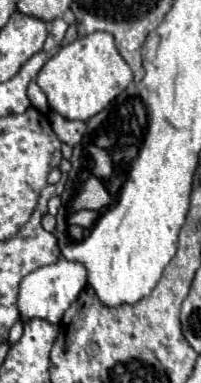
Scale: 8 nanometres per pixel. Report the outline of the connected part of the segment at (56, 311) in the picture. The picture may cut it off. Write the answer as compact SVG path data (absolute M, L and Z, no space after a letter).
M60 257L52 265L40 267L38 271L26 275L20 283L20 295L18 295L18 311L22 321L38 317L50 323L60 323L64 311L70 307L72 301L76 301L78 293L86 287L86 279L88 279L86 267L82 267L82 263L74 263L64 257Z

